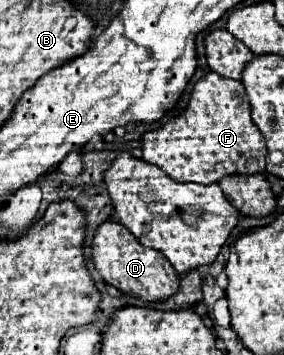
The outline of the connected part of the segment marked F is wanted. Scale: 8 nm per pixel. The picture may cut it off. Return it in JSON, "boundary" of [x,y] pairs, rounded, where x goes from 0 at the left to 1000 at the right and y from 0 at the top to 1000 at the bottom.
{"boundary":[[[754,200],[683,234],[655,307],[570,358],[500,380],[500,448],[556,465],[613,510],[739,521],[824,487],[930,487],[937,397],[880,335],[880,290],[845,228]]]}

